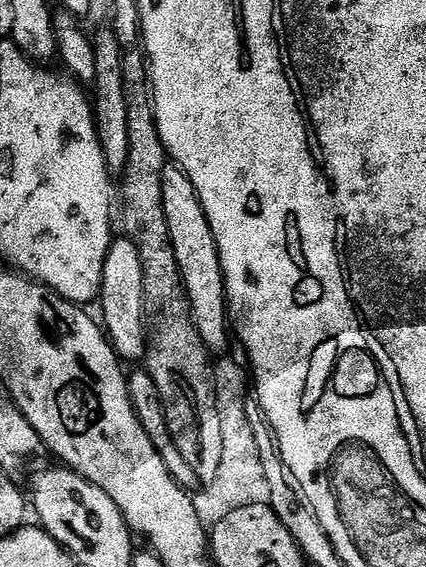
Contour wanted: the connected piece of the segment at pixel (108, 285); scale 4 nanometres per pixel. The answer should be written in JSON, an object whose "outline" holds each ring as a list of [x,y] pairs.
{"outline":[[[116,238],[108,249],[97,307],[103,310],[101,323],[112,347],[115,348],[115,354],[128,364],[135,363],[138,359],[140,362],[147,353],[147,321],[143,300],[141,258],[132,239]]]}

